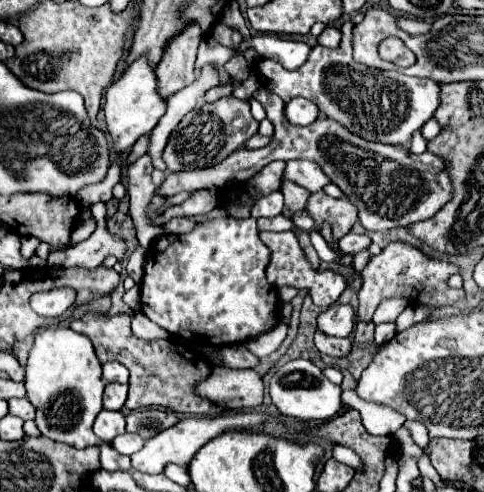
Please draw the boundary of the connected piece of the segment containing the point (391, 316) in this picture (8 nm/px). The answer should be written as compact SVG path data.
M386 299L374 313L374 323L384 323L384 321L396 321L396 317L408 307L408 299Z

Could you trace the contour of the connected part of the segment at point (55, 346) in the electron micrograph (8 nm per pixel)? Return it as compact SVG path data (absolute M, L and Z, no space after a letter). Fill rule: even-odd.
M46 327L36 333L26 361L26 397L36 407L36 425L40 433L76 449L99 446L100 460L105 459L105 468L102 469L128 471L131 468L130 458L120 455L111 444L102 443L92 431L94 419L102 411L104 387L106 381L102 379L102 363L98 361L92 341L86 335L76 333L70 327ZM60 397L64 399L60 413L52 413L52 405Z

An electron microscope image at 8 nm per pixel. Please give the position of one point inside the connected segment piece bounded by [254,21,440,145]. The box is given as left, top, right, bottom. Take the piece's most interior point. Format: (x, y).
(389, 106)

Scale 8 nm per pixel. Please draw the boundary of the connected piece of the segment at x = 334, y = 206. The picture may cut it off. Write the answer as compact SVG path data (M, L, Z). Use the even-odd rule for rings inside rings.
M324 191L312 193L304 209L314 219L314 229L316 231L320 231L324 223L330 225L332 239L334 239L334 245L330 245L330 247L338 255L334 259L334 263L344 265L344 267L352 265L352 255L342 253L340 247L338 247L338 241L340 241L340 237L350 233L350 229L358 221L358 209L348 199L332 199Z

